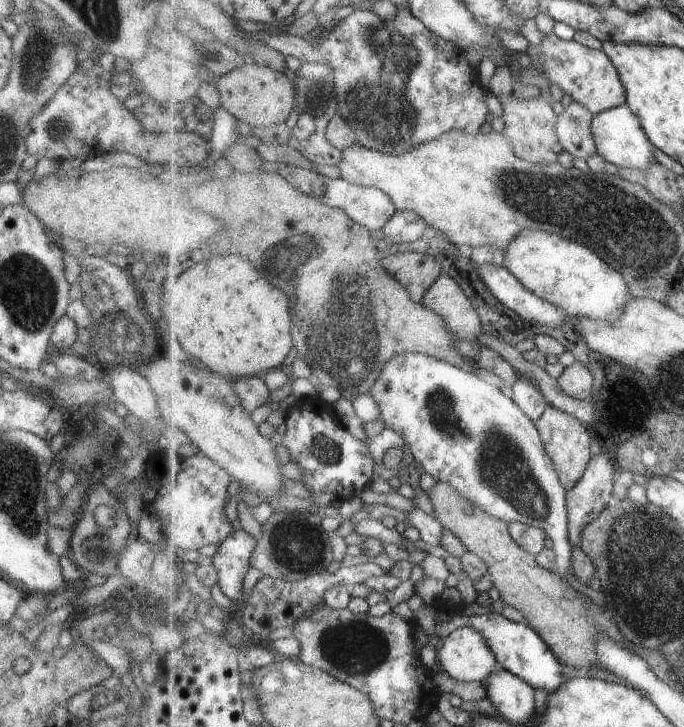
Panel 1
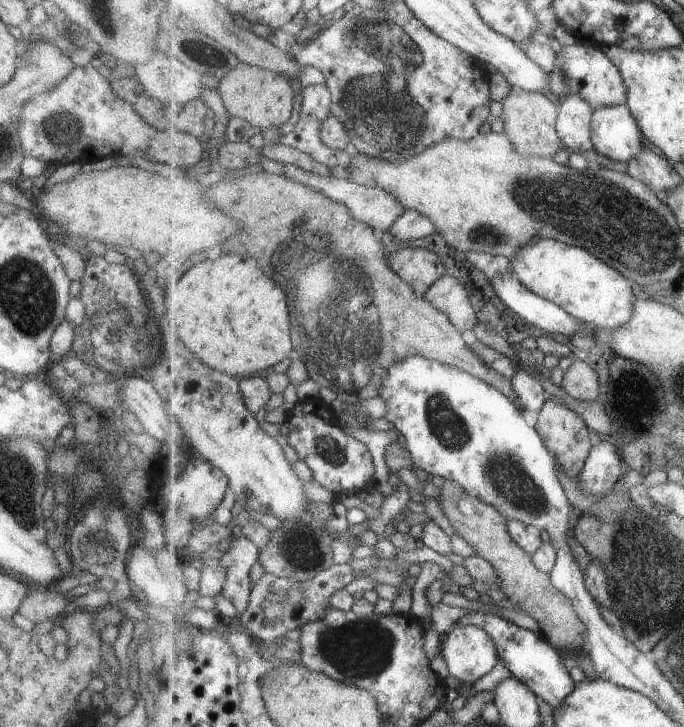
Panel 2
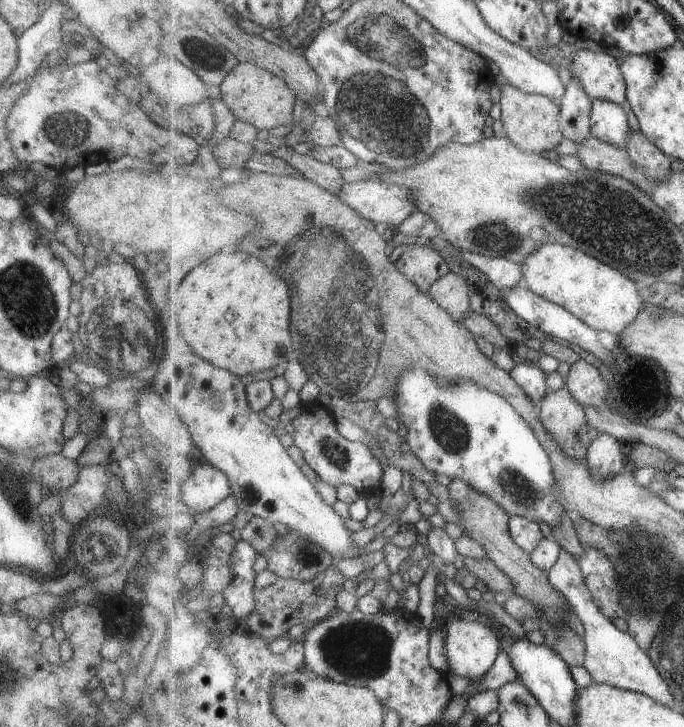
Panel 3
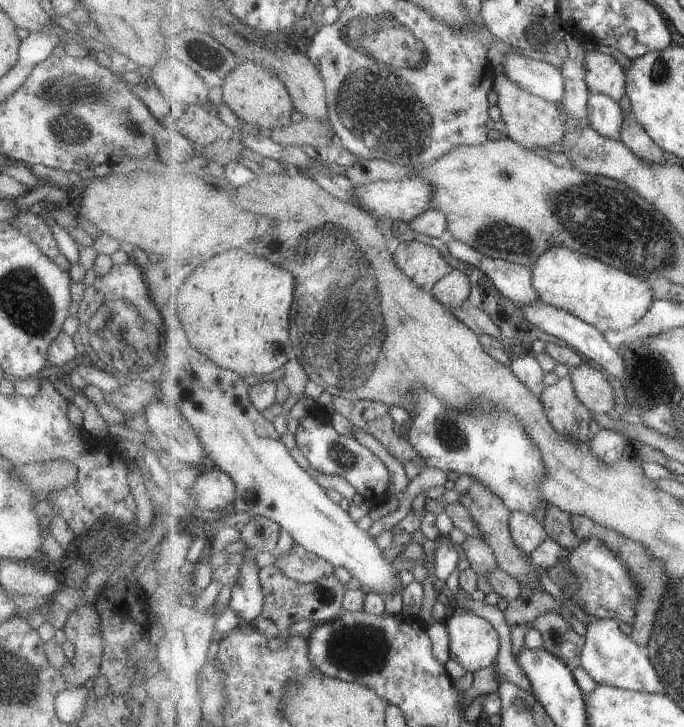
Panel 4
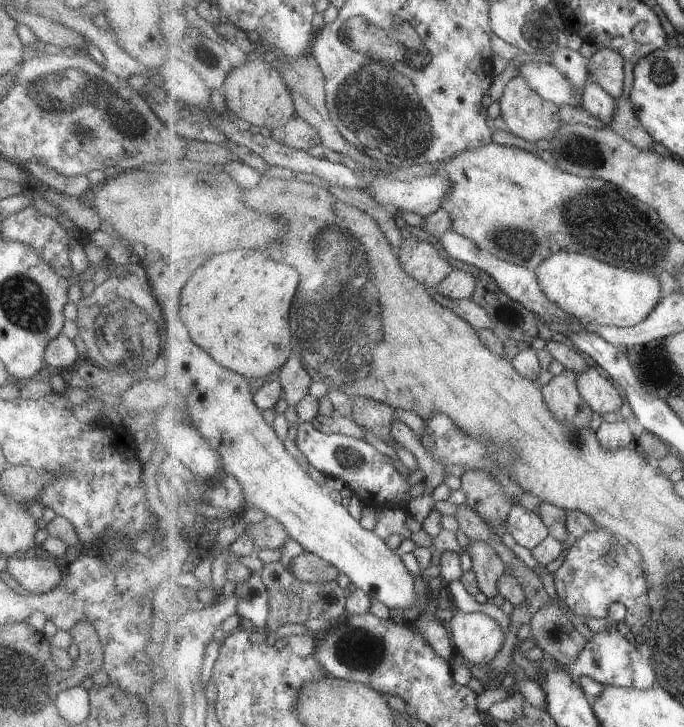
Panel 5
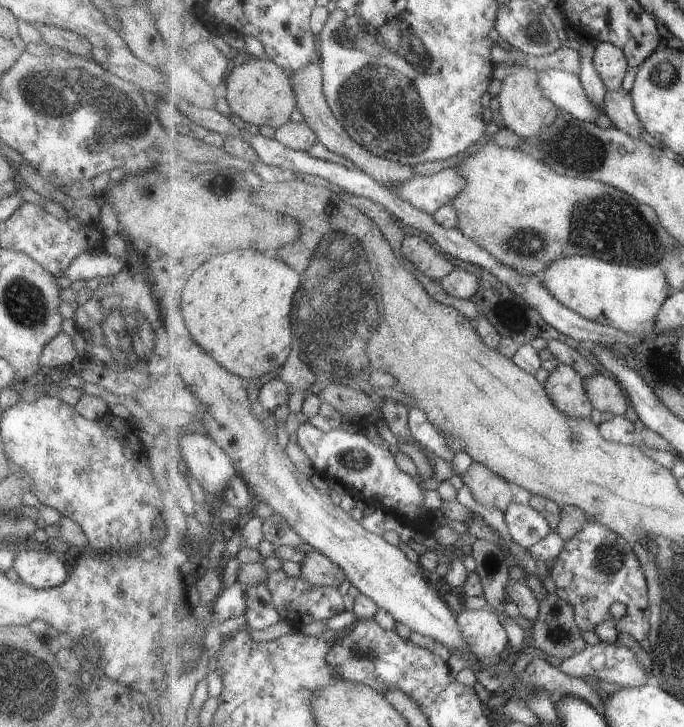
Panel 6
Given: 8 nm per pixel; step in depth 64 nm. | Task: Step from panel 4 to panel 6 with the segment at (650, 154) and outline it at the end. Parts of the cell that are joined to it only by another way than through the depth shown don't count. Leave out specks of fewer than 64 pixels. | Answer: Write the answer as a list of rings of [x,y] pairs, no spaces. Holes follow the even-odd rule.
[[[607,89],[607,112],[606,115],[613,122],[614,126],[627,132],[635,138],[642,138],[640,134],[645,131],[644,126],[639,126],[639,115],[635,110],[632,91]]]

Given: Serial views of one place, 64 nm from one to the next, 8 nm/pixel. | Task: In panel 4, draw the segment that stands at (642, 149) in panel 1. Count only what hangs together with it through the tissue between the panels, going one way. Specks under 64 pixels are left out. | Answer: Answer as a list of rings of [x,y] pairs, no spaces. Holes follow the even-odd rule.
[[[589,93],[590,127],[599,132],[601,136],[621,141],[623,124],[626,123],[625,112],[618,101],[607,94]]]

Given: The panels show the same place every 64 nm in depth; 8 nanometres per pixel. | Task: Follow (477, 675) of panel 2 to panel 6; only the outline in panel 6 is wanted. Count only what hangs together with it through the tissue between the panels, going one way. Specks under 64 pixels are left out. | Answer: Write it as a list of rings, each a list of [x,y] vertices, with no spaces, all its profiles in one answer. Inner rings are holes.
[[[486,608],[465,609],[458,610],[457,617],[471,652],[486,661],[504,656],[505,648],[509,647],[509,634],[495,612]]]

